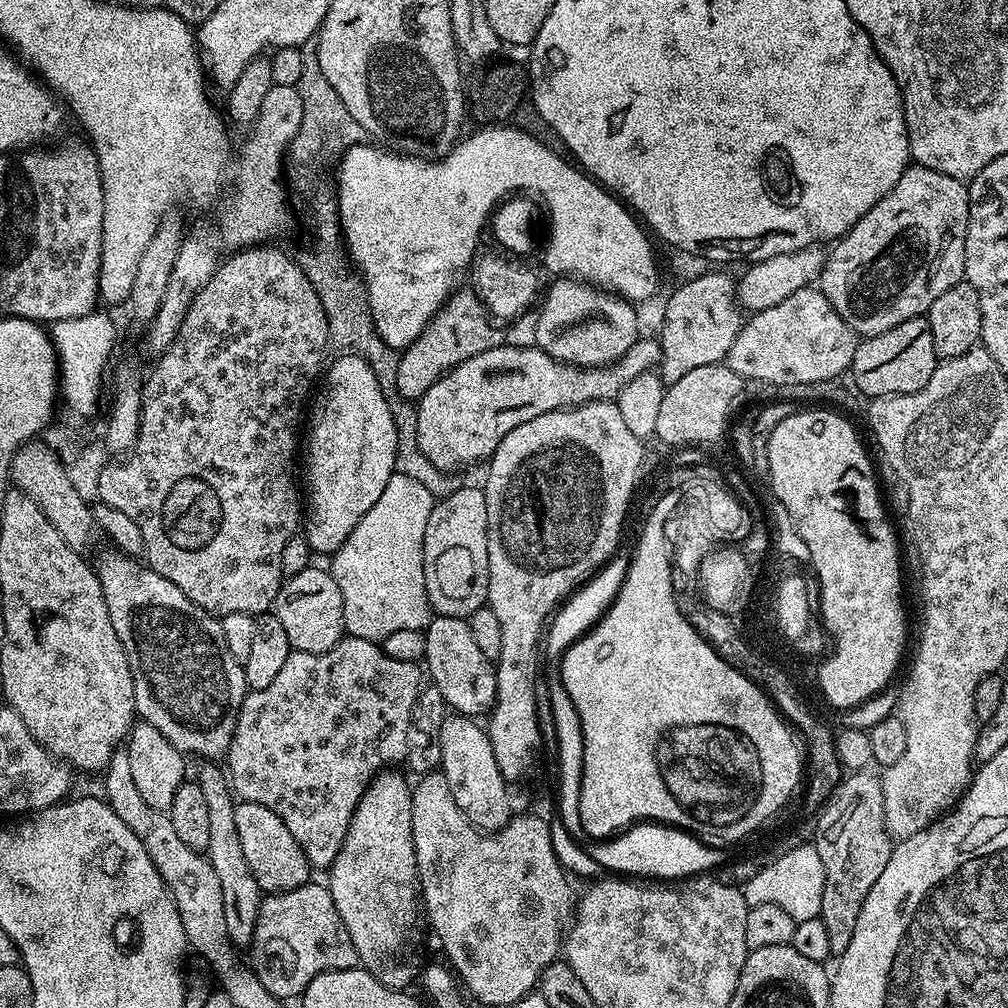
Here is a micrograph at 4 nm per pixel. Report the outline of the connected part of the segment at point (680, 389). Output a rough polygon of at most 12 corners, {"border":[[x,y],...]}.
{"border":[[724,362],[665,387],[655,439],[714,443],[744,377]]}

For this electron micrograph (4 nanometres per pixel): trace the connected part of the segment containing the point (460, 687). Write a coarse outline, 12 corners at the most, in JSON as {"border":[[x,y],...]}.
{"border":[[433,615],[423,663],[453,713],[487,717],[493,661],[467,619]]}

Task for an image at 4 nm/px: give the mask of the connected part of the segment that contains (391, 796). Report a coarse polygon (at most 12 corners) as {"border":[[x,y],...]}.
{"border":[[372,777],[326,887],[364,971],[417,979],[412,789]]}

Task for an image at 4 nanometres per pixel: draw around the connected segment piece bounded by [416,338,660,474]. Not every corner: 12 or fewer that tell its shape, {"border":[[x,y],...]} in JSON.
{"border":[[638,338],[581,366],[509,342],[416,404],[438,470],[487,461],[522,422],[615,401],[660,363]]}

